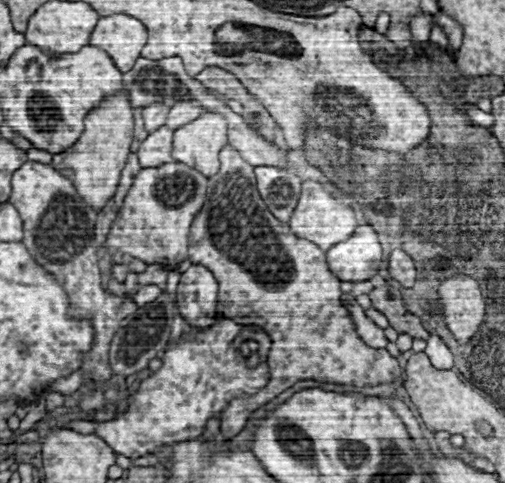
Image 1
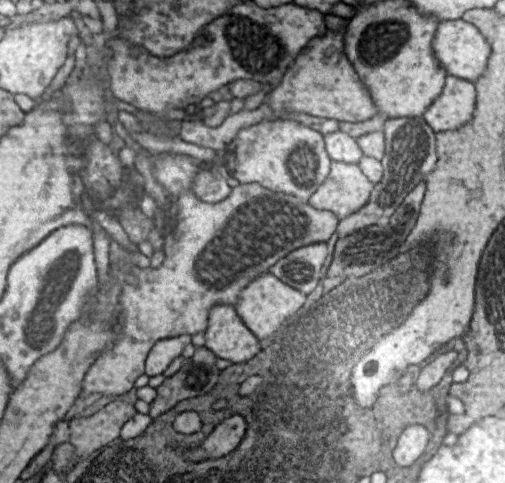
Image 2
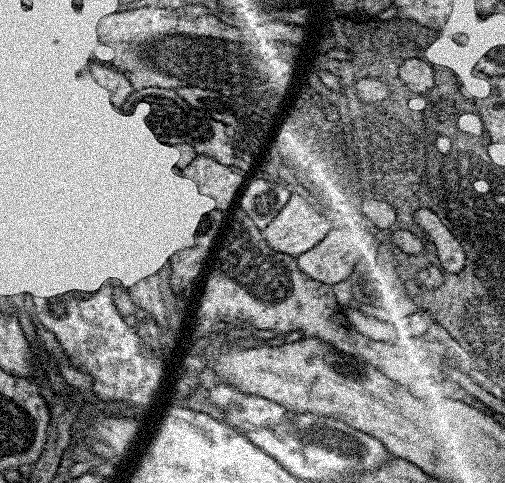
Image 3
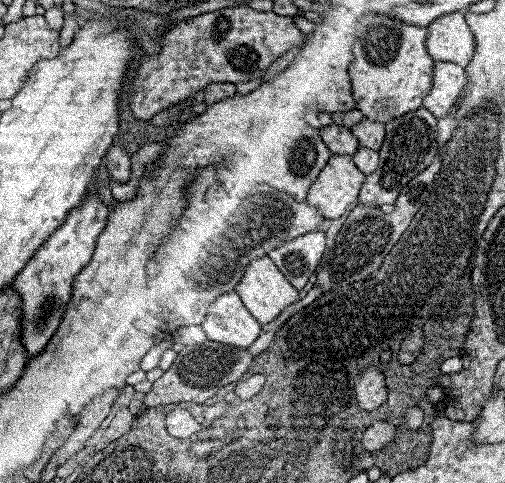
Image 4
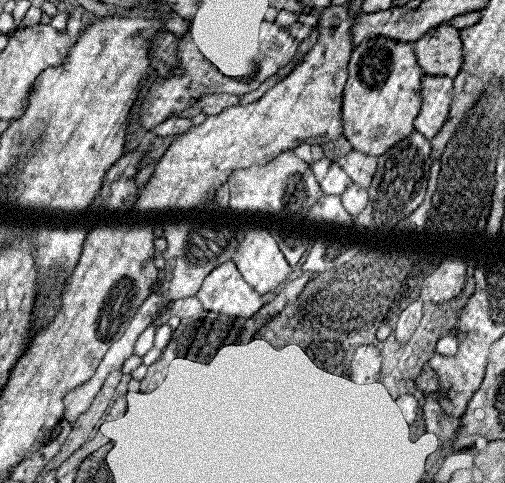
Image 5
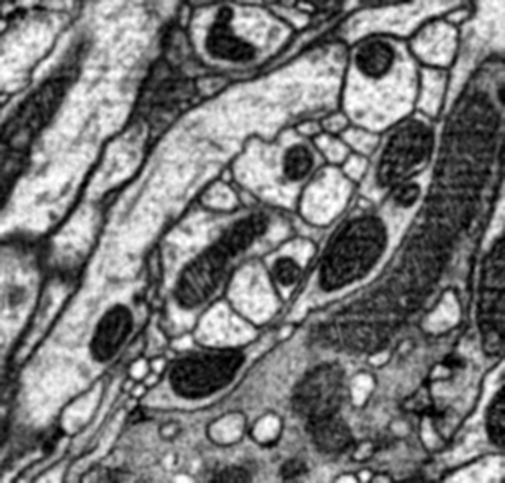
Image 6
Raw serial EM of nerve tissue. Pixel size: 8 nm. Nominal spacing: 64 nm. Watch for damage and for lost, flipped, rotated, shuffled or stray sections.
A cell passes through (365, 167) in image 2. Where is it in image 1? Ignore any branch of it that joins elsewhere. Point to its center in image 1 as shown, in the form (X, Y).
(182, 112)

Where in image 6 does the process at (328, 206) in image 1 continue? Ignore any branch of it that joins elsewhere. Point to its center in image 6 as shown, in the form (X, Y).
(250, 290)

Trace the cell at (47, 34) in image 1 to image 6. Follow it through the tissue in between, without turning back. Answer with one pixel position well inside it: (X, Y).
(435, 44)

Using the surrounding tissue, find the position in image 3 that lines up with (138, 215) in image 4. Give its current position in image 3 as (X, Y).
(214, 356)

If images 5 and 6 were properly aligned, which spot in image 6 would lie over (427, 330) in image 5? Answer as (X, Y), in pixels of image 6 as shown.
(424, 358)

